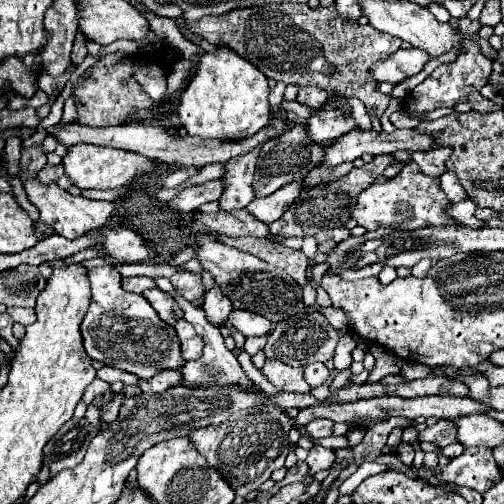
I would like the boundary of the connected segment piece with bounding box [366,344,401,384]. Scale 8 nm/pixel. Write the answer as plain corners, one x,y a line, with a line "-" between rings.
372,344
370,352
376,362
366,382
373,384
374,382
379,382
386,375
399,374
401,372
401,368
396,364
396,356
389,350
380,345

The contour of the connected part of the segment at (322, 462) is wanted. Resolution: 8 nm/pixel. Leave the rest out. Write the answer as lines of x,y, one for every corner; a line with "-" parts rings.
312,446
310,448
310,454
306,458
306,464
308,464
309,477
314,477
320,470
326,470
326,468
332,468
334,466
334,452
328,450
328,448
322,448
322,446

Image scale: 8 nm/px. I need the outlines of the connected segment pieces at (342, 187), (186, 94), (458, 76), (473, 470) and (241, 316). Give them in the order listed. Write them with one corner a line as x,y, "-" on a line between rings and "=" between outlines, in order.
374,156
374,160
370,164
364,164
362,168
354,168
350,170
344,178
328,182
328,184
320,184
320,186
308,186
302,190
302,194
298,196
298,200
294,200
294,204
290,204
290,208
280,216
280,220
272,222
270,234
274,236
282,236
282,238
290,238
290,236
306,236
306,234
318,234
320,230
330,230
330,228
340,228
342,224
346,224
350,220
350,212
356,204
356,198
362,190
366,190
378,176
382,176
382,172
390,166
392,156
=
218,48
216,54
204,54
196,76
182,92
178,116
188,136
216,138
216,140
244,140
252,138
270,122
268,78
248,60
240,58
228,48
=
460,32
460,40
462,40
462,52
460,56
456,58
454,64
444,64
444,66
438,66
422,84
418,84
410,96
406,98
404,102
404,108
410,112
410,114
416,114
416,112
430,112
430,110
436,110
436,108
446,108
446,106
456,106
458,102
466,102
466,96
474,90
480,90
486,82
488,82
488,76
492,72
492,60
486,58
482,52
480,52
480,46
476,40
472,40
466,32
=
466,446
464,452
450,460
446,468
430,468
434,476
448,484
468,486
480,494
488,492
498,480
502,480
502,470
492,458
492,450
482,446
=
232,310
230,316
228,316
228,320
244,336
266,336
272,330
272,322
268,322
260,314
248,312
248,310

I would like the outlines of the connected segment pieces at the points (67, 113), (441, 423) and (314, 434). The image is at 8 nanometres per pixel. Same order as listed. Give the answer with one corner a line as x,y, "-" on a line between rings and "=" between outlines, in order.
74,96
66,98
66,102
64,102
64,116
62,116
60,126
68,126
72,122
78,122
78,106
80,106
80,102
=
440,419
434,426
428,426
426,430
422,430
418,440
432,442
432,444
444,448
446,444
458,442
456,425
452,421
=
316,418
312,420
304,430
310,438
324,438
324,436
332,436
332,420
324,420
324,418

